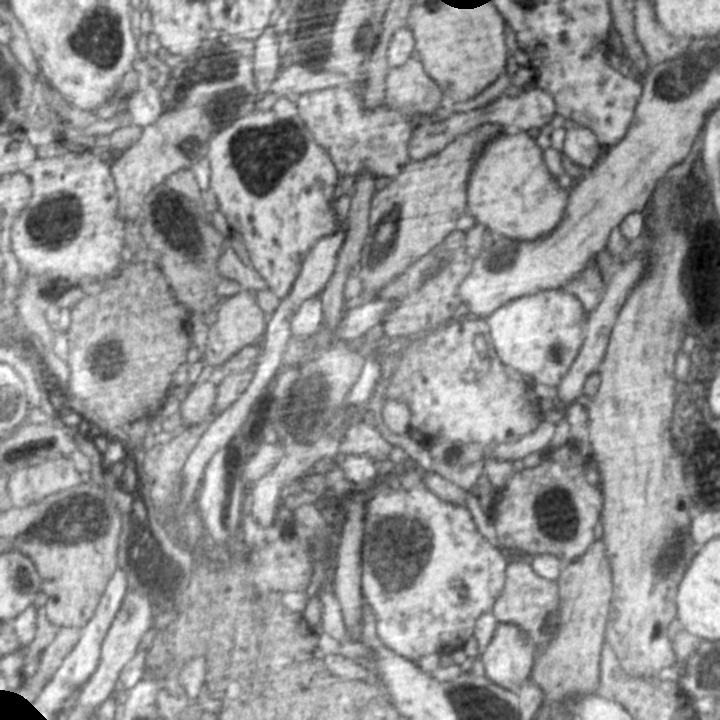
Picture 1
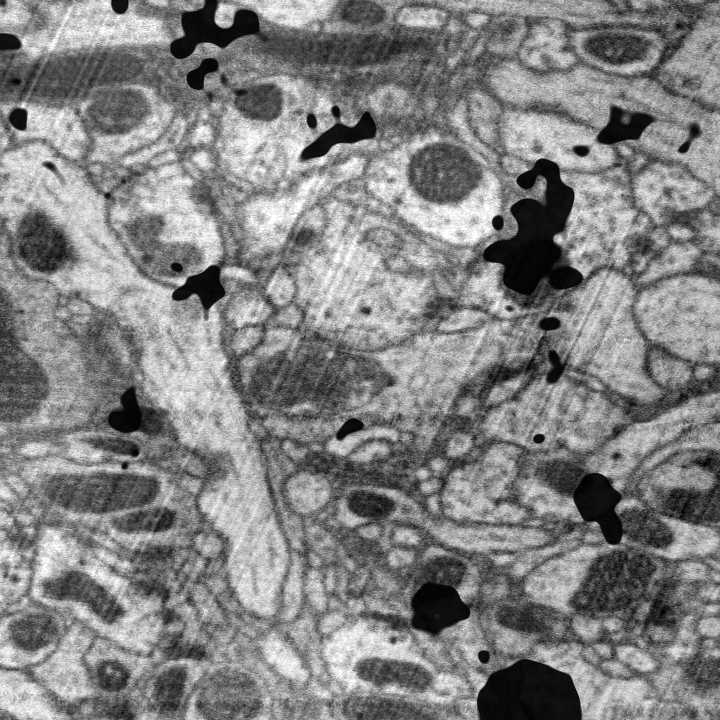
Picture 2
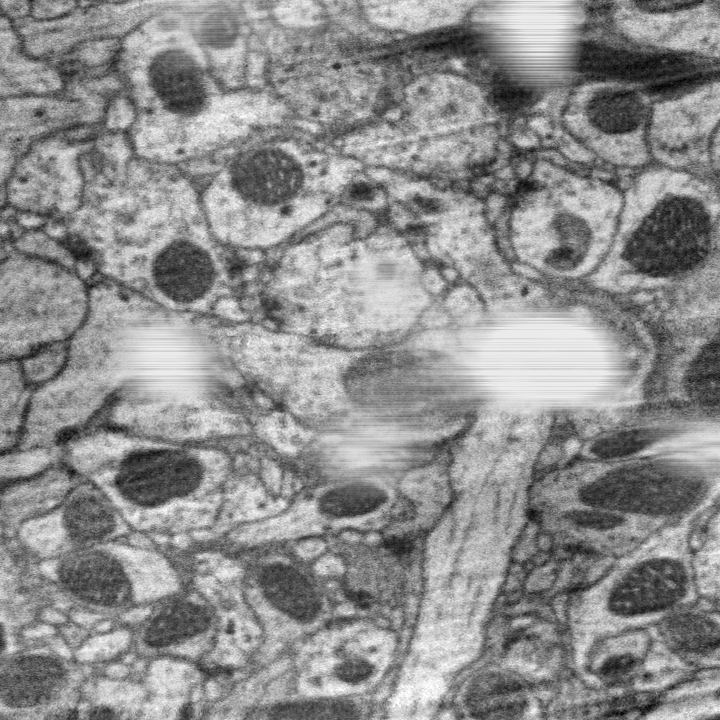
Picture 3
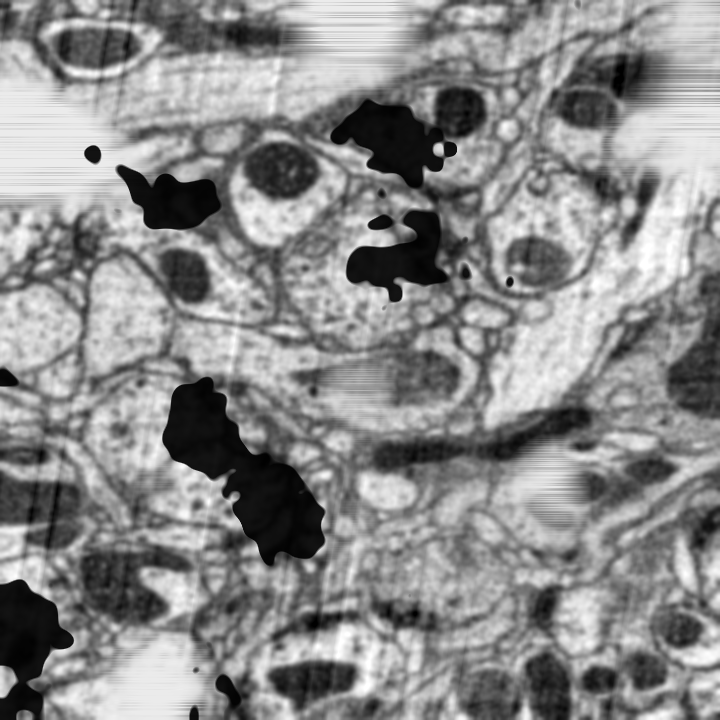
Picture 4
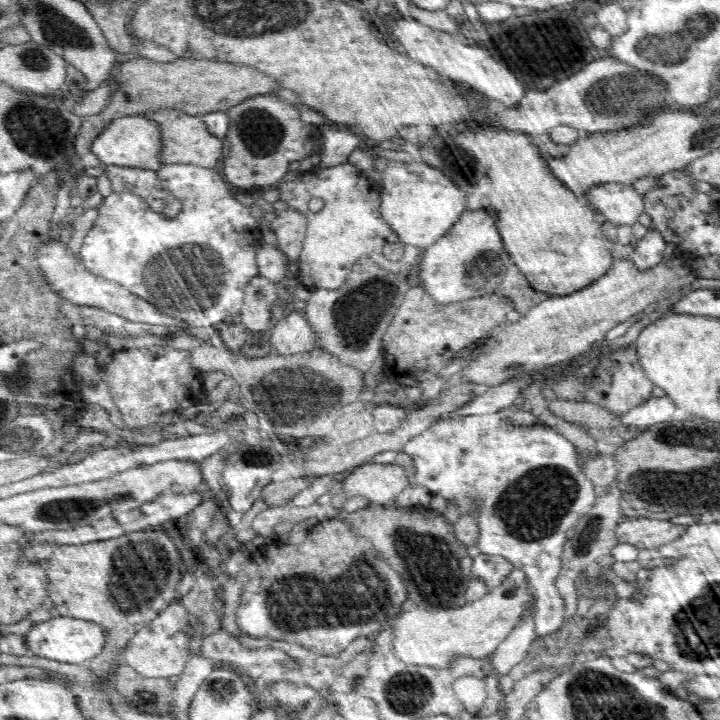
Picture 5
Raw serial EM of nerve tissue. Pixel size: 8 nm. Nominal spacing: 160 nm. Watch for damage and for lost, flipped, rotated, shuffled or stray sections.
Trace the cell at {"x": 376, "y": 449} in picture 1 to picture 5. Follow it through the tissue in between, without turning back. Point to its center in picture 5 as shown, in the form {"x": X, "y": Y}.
{"x": 293, "y": 334}

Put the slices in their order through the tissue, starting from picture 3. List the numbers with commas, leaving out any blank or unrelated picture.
3, 2, 4, 1, 5

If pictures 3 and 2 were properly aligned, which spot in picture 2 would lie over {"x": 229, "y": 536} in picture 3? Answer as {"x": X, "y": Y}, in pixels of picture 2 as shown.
{"x": 491, "y": 535}

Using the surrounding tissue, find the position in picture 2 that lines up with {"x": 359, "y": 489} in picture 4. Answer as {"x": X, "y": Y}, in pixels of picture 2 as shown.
{"x": 360, "y": 489}

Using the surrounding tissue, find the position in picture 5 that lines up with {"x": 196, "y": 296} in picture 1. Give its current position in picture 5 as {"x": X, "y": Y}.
{"x": 377, "y": 535}

